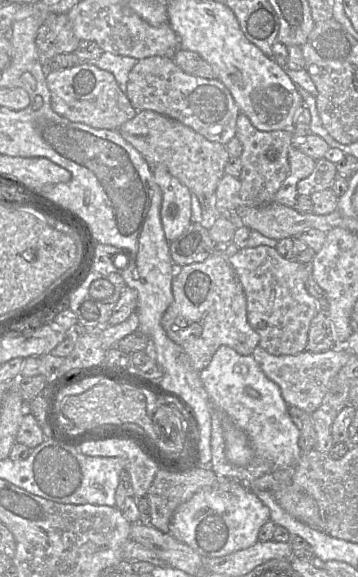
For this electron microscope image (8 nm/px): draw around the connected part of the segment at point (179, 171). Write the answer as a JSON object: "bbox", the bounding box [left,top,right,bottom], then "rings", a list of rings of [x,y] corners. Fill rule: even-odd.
{"bbox":[118,110,230,230],"rings":[[[151,110],[137,111],[136,115],[122,124],[118,131],[151,167],[162,165],[198,197],[202,209],[200,224],[208,230],[219,217],[215,205],[215,190],[225,174],[225,165],[230,158],[226,146],[211,142],[181,122]]]}

